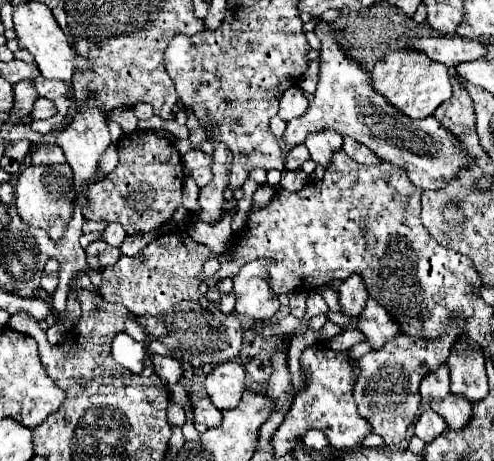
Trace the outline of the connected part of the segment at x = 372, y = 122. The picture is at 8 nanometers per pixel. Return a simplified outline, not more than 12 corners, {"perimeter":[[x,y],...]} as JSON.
{"perimeter":[[330,23],[318,89],[282,137],[332,129],[444,189],[472,155],[436,117],[412,121],[370,85]]}

